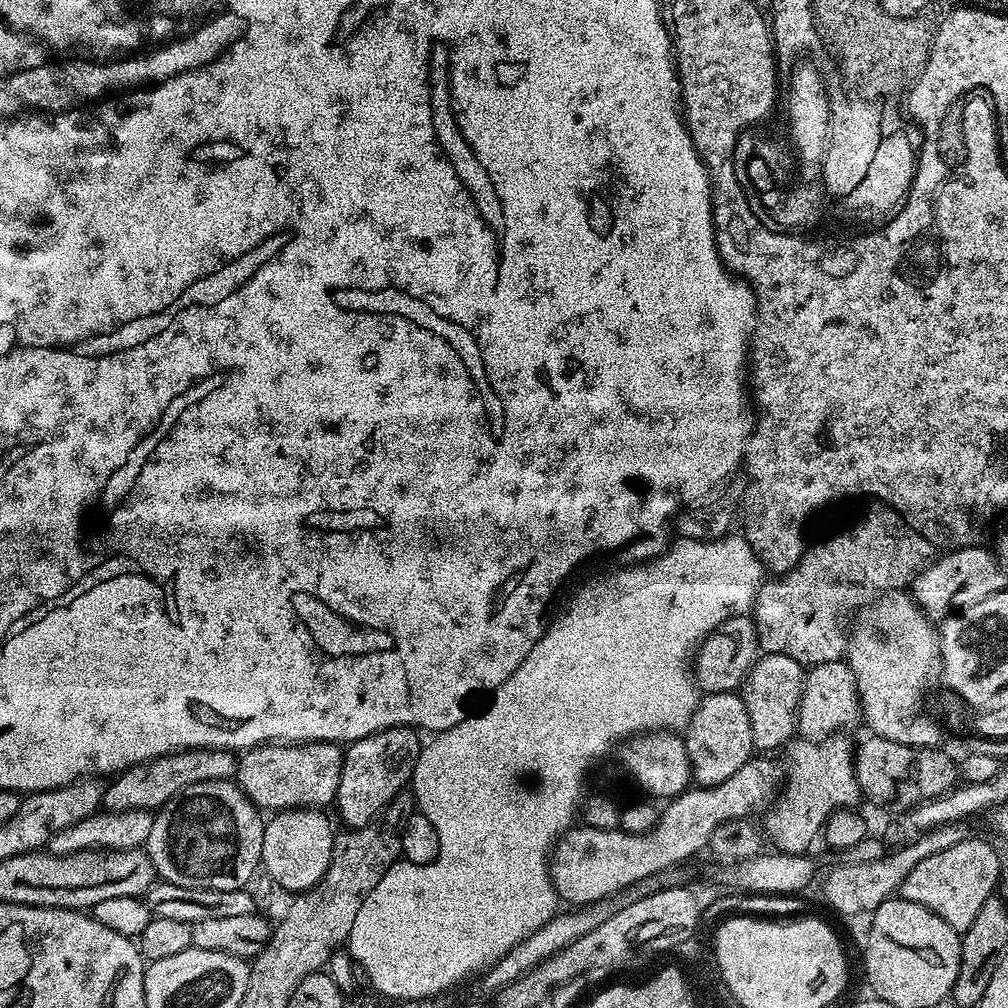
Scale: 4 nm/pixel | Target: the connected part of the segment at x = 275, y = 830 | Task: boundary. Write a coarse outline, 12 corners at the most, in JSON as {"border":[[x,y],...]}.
{"border":[[318,808],[265,823],[260,863],[288,894],[330,866],[334,831]]}

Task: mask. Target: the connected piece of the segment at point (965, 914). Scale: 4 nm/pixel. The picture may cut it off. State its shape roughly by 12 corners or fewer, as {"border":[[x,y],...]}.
{"border":[[971,838],[923,858],[898,892],[962,934],[997,891]]}

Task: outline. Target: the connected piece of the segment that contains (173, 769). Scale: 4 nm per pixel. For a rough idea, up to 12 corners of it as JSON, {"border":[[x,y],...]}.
{"border":[[190,748],[128,768],[104,789],[109,812],[159,810],[182,790],[231,780],[223,748]]}

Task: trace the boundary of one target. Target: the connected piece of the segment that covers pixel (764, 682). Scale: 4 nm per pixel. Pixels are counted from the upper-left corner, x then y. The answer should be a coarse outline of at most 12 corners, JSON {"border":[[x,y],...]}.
{"border":[[761,655],[742,685],[753,749],[797,735],[805,665]]}

